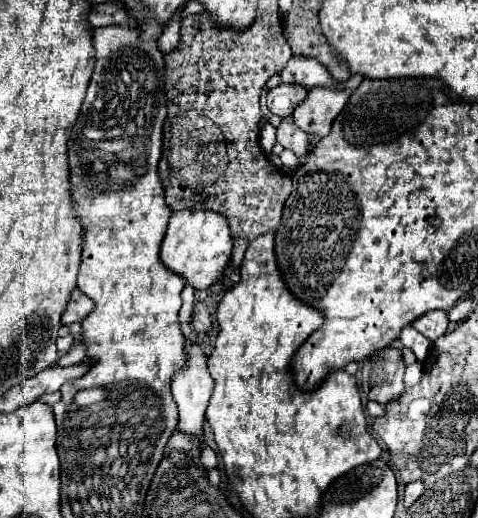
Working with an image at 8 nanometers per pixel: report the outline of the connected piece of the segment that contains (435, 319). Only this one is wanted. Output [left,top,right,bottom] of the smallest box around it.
[413,310,449,342]

